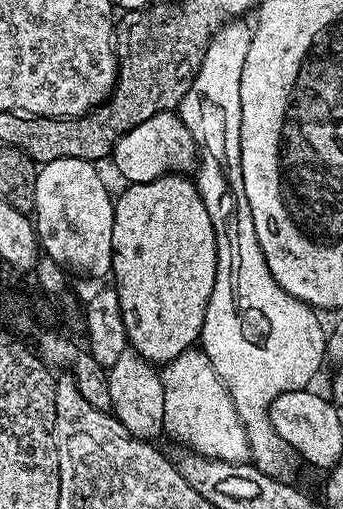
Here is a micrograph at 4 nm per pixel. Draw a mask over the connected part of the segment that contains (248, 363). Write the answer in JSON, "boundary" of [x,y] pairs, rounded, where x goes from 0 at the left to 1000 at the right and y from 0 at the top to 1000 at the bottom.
{"boundary":[[[703,37],[671,39],[665,49],[653,49],[636,65],[621,67],[592,108],[592,132],[580,132],[580,147],[569,147],[569,163],[557,163],[557,179],[545,179],[534,194],[522,228],[574,283],[580,330],[571,334],[577,340],[574,348],[569,346],[569,361],[603,407],[603,422],[615,422],[633,472],[627,564],[603,595],[603,619],[592,627],[580,684],[598,692],[603,705],[615,705],[627,737],[638,737],[656,766],[685,792],[685,807],[720,855],[735,912],[746,914],[755,925],[819,941],[843,921],[848,884],[843,872],[808,853],[802,839],[790,839],[784,802],[802,784],[813,784],[813,776],[901,764],[910,758],[913,739],[936,725],[936,707],[945,711],[953,701],[953,646],[950,640],[936,640],[936,631],[924,625],[933,623],[927,609],[860,587],[837,572],[825,572],[813,556],[802,556],[755,485],[755,470],[743,462],[743,430],[732,430],[732,407],[708,375],[697,171],[708,124],[720,116],[720,100],[738,75],[735,55],[723,47],[714,51],[714,45]]]}

